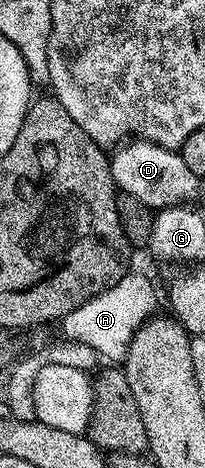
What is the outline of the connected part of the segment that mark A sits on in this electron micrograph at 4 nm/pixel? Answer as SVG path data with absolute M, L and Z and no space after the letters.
M129 271L117 285L64 315L60 321L61 334L67 340L90 346L103 360L108 359L107 362L120 363L128 352L134 333L157 312L157 303L151 281L140 273Z

